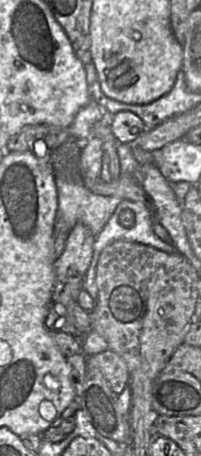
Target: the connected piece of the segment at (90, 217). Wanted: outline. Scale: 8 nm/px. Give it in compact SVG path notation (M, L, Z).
M55 177L55 184L58 203L55 231L69 232L76 223L83 223L96 238L122 201L117 196L93 194L64 177Z

